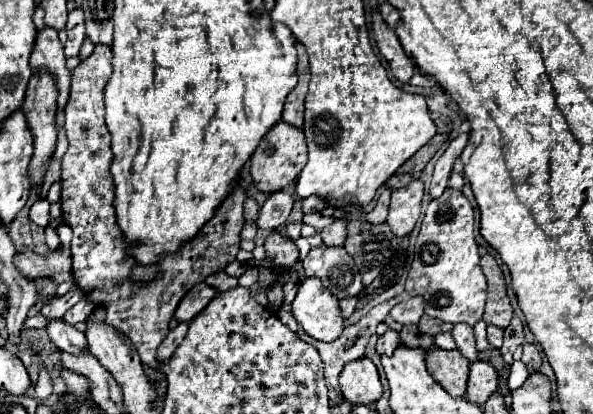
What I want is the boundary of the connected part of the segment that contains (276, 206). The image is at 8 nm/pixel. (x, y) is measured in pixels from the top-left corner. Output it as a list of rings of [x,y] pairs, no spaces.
[[[284,190],[270,194],[266,204],[260,210],[258,228],[262,228],[262,230],[276,230],[276,228],[280,228],[288,220],[288,216],[290,216],[292,204],[294,204],[294,198],[288,192],[284,192]]]

